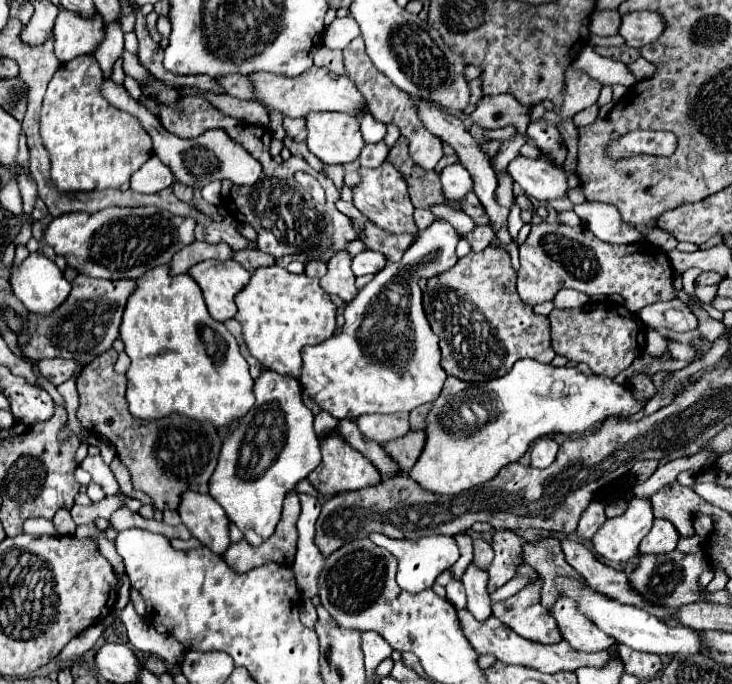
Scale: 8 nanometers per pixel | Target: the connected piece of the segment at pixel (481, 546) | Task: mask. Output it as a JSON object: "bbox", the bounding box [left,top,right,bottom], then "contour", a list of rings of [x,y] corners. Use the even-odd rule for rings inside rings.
{"bbox":[472,537,494,571],"contour":[[[482,537],[474,539],[472,541],[472,547],[474,547],[474,559],[472,559],[472,565],[476,567],[482,567],[484,571],[488,571],[492,559],[494,559],[494,549],[488,541],[484,541]]]}

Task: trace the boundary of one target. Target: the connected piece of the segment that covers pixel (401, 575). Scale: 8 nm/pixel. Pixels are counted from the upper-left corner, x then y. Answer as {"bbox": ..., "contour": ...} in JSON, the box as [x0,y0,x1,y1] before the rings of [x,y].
{"bbox":[368,533,460,593],"contour":[[[370,533],[368,539],[374,541],[378,547],[388,549],[398,559],[396,581],[408,593],[418,593],[418,591],[424,591],[424,589],[432,587],[434,579],[442,571],[452,567],[458,561],[458,557],[460,557],[456,541],[452,537],[448,537],[448,535],[428,535],[428,537],[412,541],[412,539],[390,539],[390,537],[382,535],[382,533]]]}

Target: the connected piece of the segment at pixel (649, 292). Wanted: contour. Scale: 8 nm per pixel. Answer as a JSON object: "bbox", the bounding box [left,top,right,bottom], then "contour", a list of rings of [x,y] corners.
{"bbox":[518,225,674,313],"contour":[[[532,225],[528,239],[520,245],[520,269],[518,269],[518,295],[528,305],[554,299],[554,295],[568,287],[586,295],[612,295],[618,293],[624,299],[624,307],[636,313],[644,305],[656,301],[674,299],[672,287],[674,271],[668,255],[648,241],[634,245],[610,245],[600,241],[586,225]]]}

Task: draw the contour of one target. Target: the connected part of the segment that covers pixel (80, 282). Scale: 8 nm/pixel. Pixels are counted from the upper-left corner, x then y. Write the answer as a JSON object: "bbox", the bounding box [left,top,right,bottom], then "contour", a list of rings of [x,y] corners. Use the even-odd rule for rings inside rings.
{"bbox":[6,275,136,365],"contour":[[[78,275],[72,281],[72,291],[68,299],[48,317],[32,317],[18,319],[16,313],[6,313],[8,325],[12,331],[20,331],[22,327],[30,327],[30,343],[22,349],[22,353],[30,359],[46,359],[46,357],[64,357],[76,359],[82,365],[90,363],[96,355],[108,351],[118,337],[118,329],[122,323],[122,313],[126,309],[130,293],[134,293],[136,281],[108,281],[108,279],[92,279],[86,275]]]}

